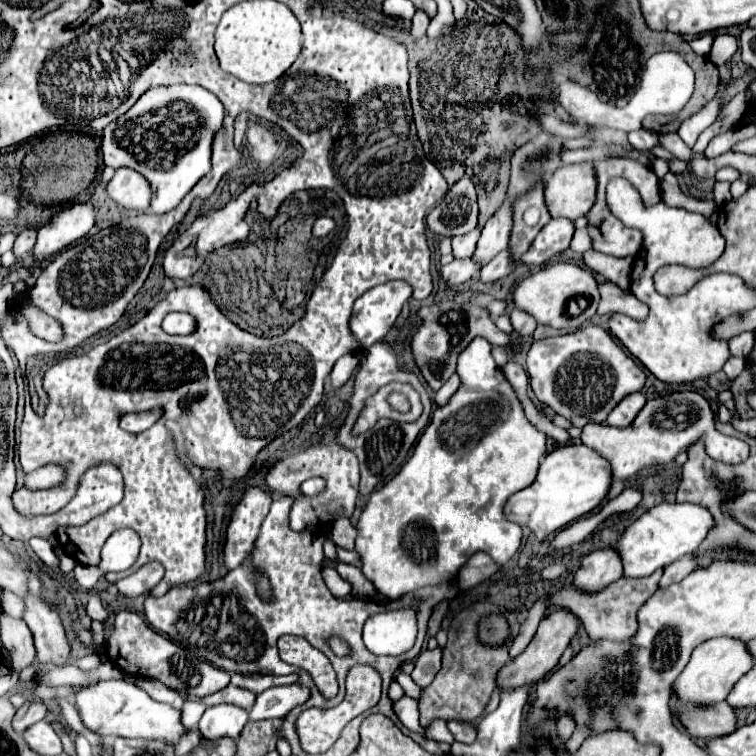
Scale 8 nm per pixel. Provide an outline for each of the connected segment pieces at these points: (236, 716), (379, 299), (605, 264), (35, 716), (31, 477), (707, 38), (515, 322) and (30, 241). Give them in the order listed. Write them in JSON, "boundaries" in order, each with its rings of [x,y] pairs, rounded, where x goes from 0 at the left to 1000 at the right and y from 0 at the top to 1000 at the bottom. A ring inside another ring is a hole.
{"boundaries":[[[[282,933],[271,938],[263,954],[263,967],[271,978],[292,978],[292,975],[313,978],[327,954],[329,943],[319,935]]],[[[515,372],[480,388],[470,398],[462,422],[462,435],[467,438],[472,454],[485,462],[496,451],[507,448],[541,393],[544,377],[536,372]]],[[[779,329],[771,337],[771,348],[790,364],[816,374],[821,382],[832,382],[835,373],[835,358],[840,339],[832,340],[808,340],[800,335],[790,335],[784,329]]],[[[33,927],[30,935],[22,940],[22,946],[17,948],[17,964],[25,970],[30,970],[33,964],[38,964],[44,956],[54,954],[62,943],[62,935],[54,927]]],[[[71,612],[60,615],[42,626],[34,627],[32,642],[36,647],[65,647],[83,636],[83,623]]],[[[927,46],[914,54],[914,62],[922,73],[938,73],[940,60],[943,60],[943,46]]],[[[679,409],[673,419],[676,419],[676,430],[679,430],[679,438],[681,440],[687,440],[689,446],[702,446],[705,443],[710,427],[708,427],[708,422],[700,414],[687,411],[687,409]]],[[[36,303],[36,306],[28,306],[17,321],[17,337],[22,343],[28,343],[33,335],[38,335],[46,324],[46,316],[49,316],[49,306],[46,303]]]]}

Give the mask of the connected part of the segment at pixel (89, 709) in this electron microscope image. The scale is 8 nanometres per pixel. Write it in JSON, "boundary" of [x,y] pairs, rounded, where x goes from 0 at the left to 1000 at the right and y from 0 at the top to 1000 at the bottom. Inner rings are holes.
{"boundary":[[[163,898],[134,901],[126,906],[110,906],[99,917],[99,933],[115,964],[136,975],[171,975],[171,978],[213,978],[234,983],[250,964],[239,956],[239,940],[200,925],[189,911]]]}

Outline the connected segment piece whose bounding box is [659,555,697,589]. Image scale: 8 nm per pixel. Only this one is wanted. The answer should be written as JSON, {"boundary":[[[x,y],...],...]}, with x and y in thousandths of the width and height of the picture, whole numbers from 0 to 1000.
{"boundary":[[[906,734],[903,739],[898,739],[898,742],[888,745],[888,747],[882,747],[882,750],[880,750],[880,758],[877,758],[874,769],[872,769],[872,776],[880,779],[880,776],[885,776],[888,771],[898,771],[901,766],[906,766],[906,763],[919,753],[919,739],[922,739],[919,734]]]}

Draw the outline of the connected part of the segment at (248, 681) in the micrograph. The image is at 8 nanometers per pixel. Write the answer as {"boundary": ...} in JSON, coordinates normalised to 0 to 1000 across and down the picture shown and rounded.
{"boundary":[[[396,890],[374,893],[374,896],[364,896],[364,893],[308,893],[306,903],[316,906],[316,909],[329,909],[329,914],[335,914],[335,917],[348,917],[356,909],[382,906],[382,903],[390,903],[393,898],[396,898]]]}

